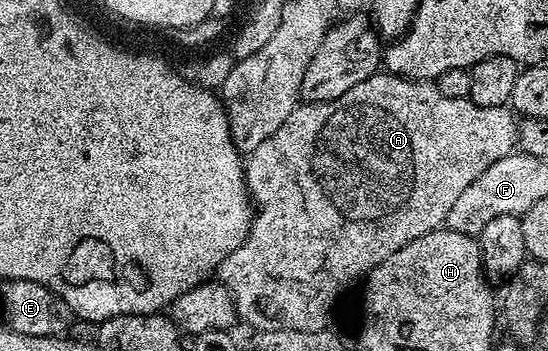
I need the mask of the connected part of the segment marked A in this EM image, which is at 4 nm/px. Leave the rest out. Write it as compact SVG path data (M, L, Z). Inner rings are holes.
M376 73L354 85L349 93L341 93L328 103L305 103L299 106L285 117L285 123L273 137L265 137L257 149L249 152L245 159L245 174L247 176L247 194L250 195L253 204L253 218L251 228L233 253L225 257L225 261L219 266L217 272L218 282L223 283L229 289L229 293L235 298L235 314L252 327L252 332L272 331L273 329L293 329L301 333L317 333L328 330L331 319L331 310L335 302L347 291L350 283L358 284L366 279L367 274L385 257L393 257L401 245L409 245L409 241L417 241L417 237L425 237L425 233L438 231L444 226L449 217L449 209L461 197L464 189L469 189L493 161L501 161L501 157L512 154L516 150L519 137L519 123L517 115L510 106L506 107L482 107L472 103L470 98L458 99L455 95L446 95L441 88L435 87L434 82L425 79L407 79L403 75L390 73Z

